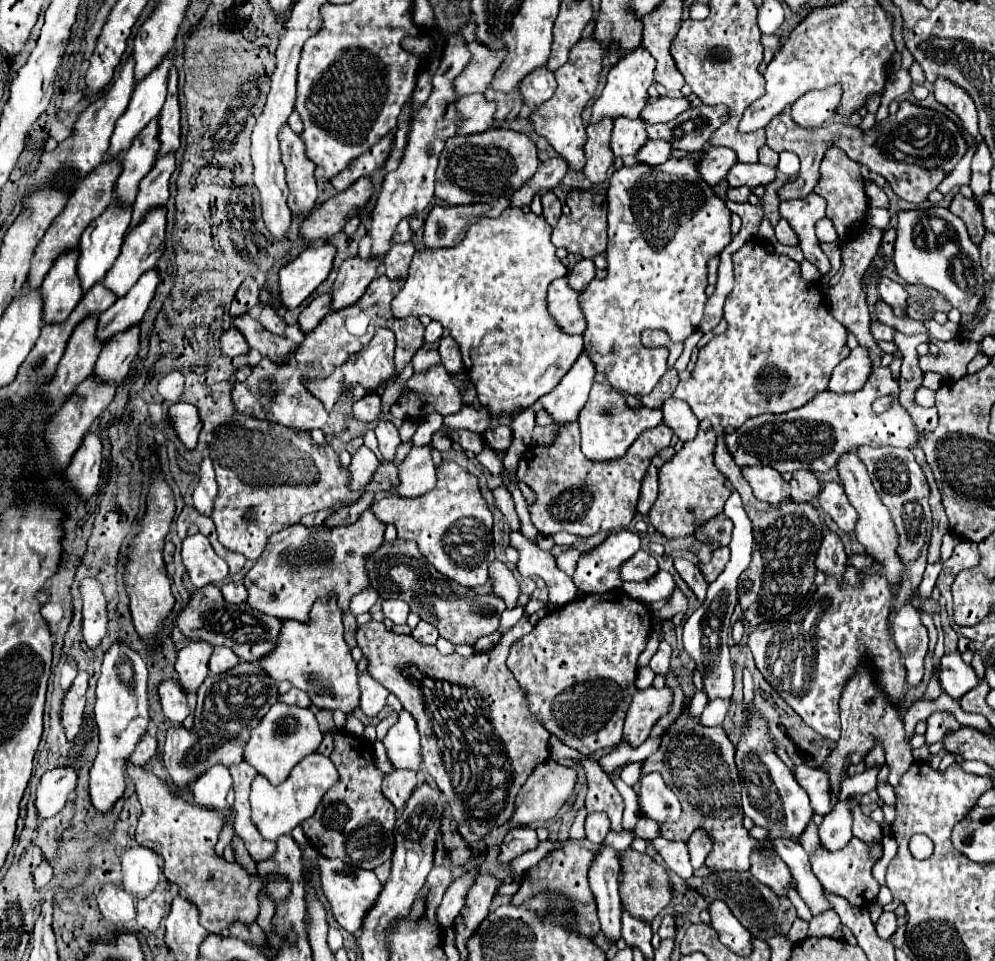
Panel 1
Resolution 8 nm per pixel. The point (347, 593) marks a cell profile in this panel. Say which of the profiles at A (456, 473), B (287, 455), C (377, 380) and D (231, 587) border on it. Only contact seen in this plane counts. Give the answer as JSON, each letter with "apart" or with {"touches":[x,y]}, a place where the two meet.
{"A":{"touches":[377,516]},"B":{"touches":[273,534]},"C":"apart","D":{"touches":[246,590]}}

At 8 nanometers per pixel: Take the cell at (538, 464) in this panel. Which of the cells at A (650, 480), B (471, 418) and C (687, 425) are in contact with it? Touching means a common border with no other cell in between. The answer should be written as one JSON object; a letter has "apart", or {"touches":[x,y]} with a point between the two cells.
{"A":{"touches":[644,475]},"B":"apart","C":{"touches":[669,427]}}

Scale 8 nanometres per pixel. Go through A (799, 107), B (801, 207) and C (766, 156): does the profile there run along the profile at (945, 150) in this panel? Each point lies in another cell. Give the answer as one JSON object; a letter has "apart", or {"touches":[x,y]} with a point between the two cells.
{"A":{"touches":[803,126]},"B":{"touches":[796,199]},"C":{"touches":[772,148]}}

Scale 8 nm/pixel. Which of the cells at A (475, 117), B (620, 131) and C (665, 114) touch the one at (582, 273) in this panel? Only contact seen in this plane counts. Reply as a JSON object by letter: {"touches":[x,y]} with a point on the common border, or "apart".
{"A":"apart","B":"apart","C":"apart"}

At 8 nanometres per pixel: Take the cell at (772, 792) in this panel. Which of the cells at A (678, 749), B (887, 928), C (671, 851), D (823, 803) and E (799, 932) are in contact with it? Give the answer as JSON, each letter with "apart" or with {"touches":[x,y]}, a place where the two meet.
{"A":{"touches":[738,779]},"B":"apart","C":"apart","D":{"touches":[804,790]},"E":"apart"}

